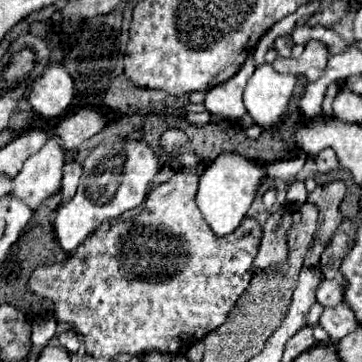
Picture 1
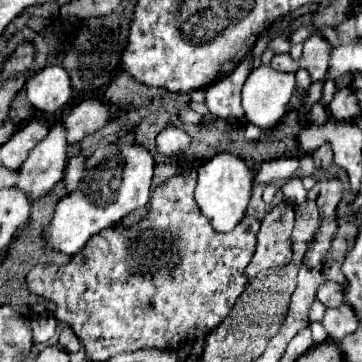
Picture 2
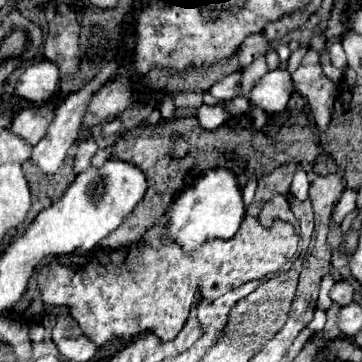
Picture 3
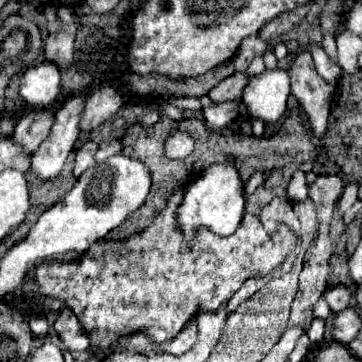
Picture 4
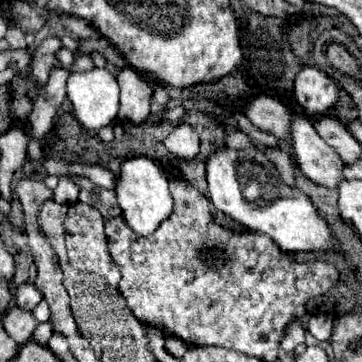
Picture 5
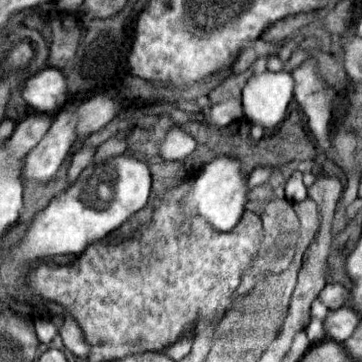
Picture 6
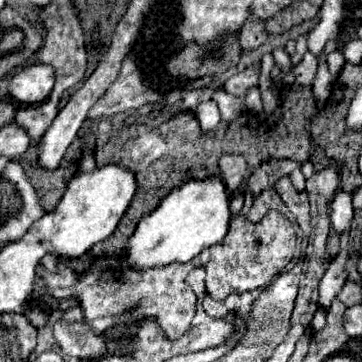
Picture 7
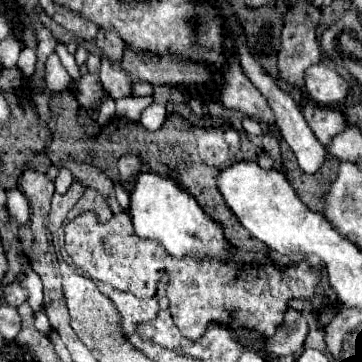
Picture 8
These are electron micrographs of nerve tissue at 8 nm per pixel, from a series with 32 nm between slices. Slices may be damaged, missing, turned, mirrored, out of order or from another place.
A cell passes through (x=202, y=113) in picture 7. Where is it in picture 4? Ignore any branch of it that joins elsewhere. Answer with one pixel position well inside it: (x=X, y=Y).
(x=218, y=117)

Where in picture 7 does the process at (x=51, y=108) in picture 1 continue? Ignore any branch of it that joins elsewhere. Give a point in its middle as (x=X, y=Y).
(x=34, y=84)

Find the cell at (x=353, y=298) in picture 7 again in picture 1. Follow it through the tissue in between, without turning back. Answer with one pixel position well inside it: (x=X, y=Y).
(x=330, y=294)

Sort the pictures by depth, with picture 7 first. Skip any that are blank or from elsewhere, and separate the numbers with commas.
7, 8, 3, 4, 6, 5, 2, 1

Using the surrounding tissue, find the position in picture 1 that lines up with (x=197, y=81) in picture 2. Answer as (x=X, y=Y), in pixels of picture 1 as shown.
(x=199, y=81)

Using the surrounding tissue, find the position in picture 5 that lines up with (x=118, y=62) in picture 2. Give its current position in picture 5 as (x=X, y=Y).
(x=246, y=61)

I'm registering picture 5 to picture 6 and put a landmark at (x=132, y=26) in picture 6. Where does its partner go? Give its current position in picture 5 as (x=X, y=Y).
(x=239, y=23)

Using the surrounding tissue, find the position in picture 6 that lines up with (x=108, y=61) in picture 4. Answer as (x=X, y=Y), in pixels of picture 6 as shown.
(x=111, y=64)

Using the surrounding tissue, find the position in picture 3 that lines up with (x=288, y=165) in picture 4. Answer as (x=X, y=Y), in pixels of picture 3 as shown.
(x=289, y=165)

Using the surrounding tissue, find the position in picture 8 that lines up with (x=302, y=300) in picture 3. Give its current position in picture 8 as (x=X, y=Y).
(x=58, y=302)

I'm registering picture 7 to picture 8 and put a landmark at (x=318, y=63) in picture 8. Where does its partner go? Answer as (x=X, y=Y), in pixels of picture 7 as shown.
(x=43, y=63)

